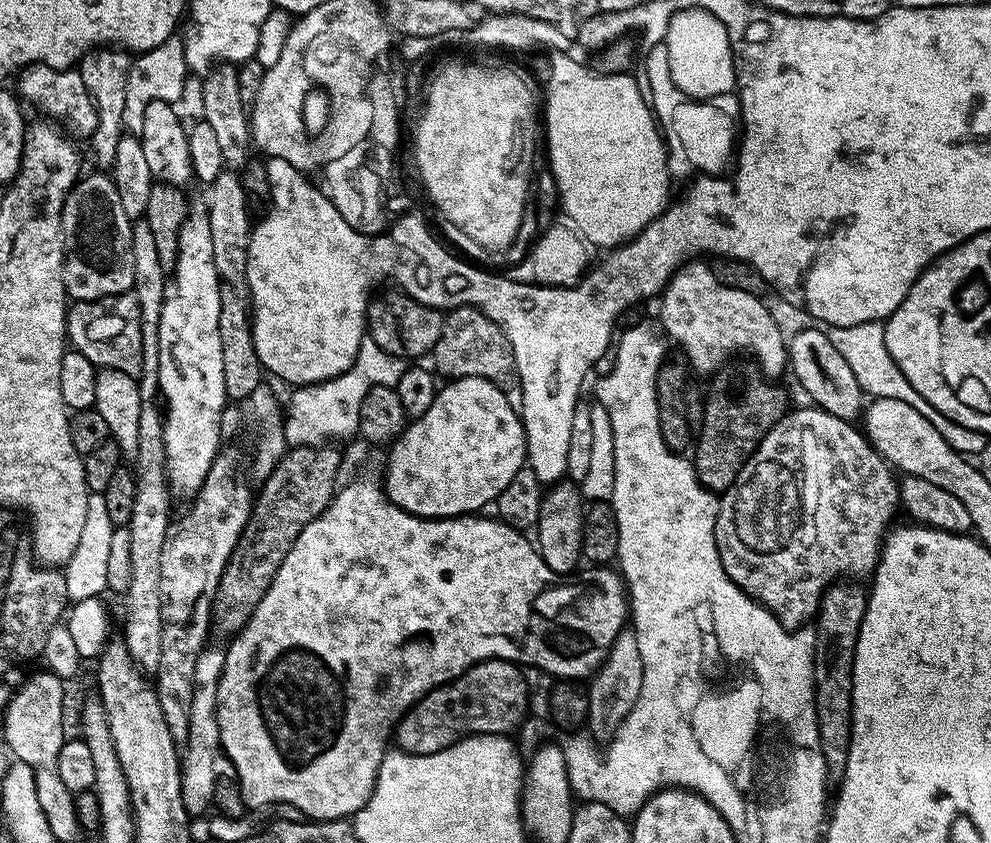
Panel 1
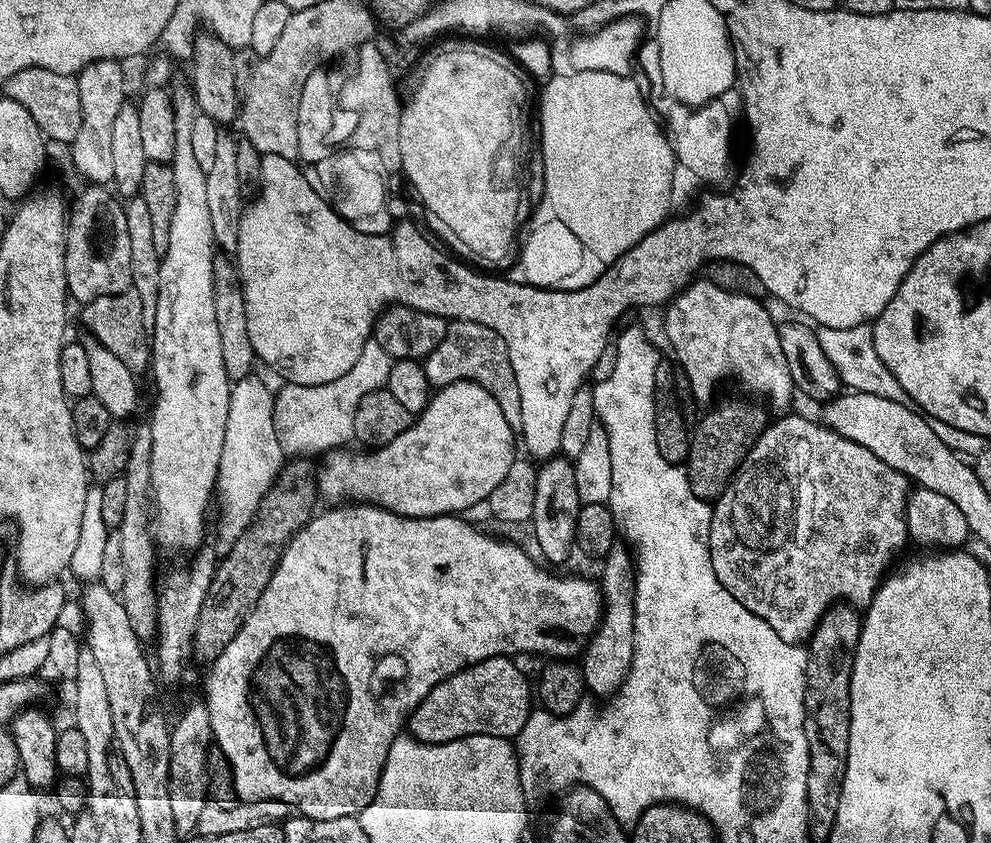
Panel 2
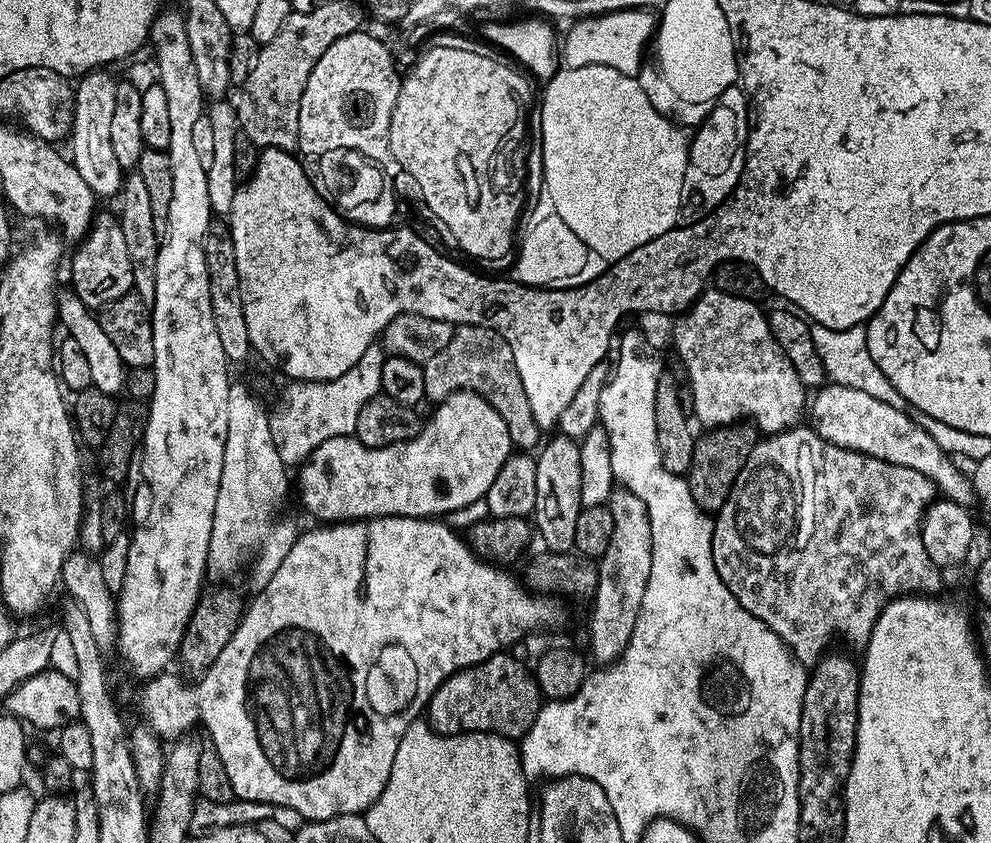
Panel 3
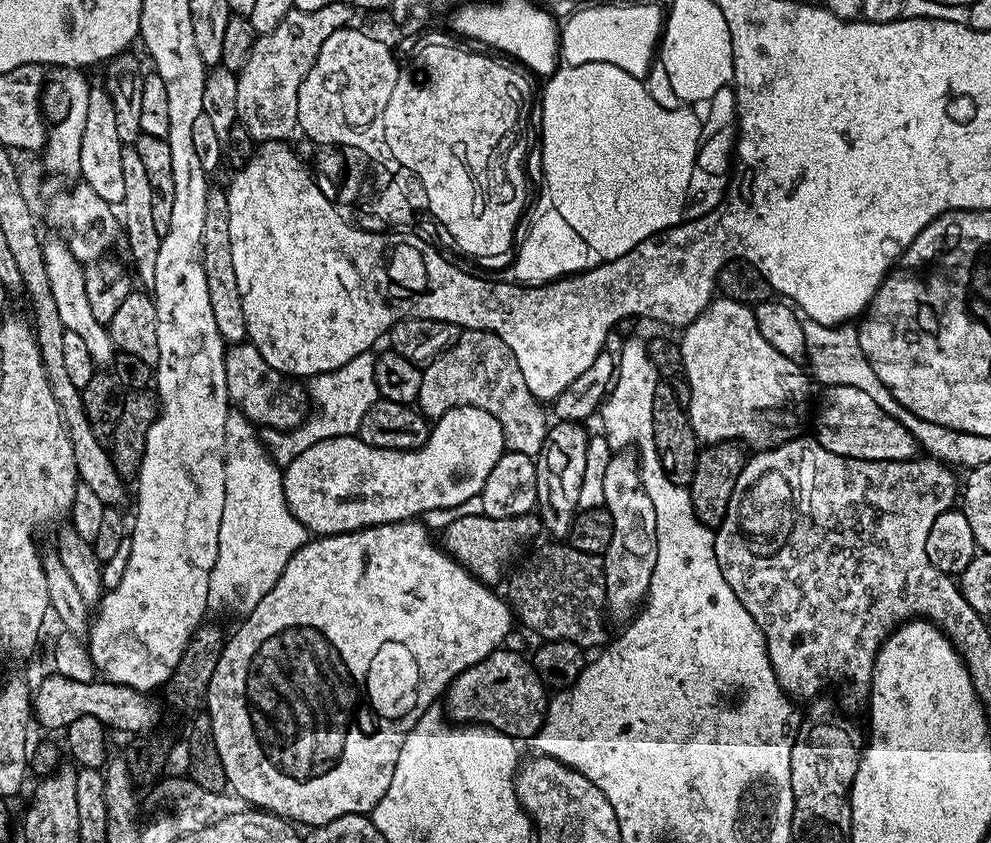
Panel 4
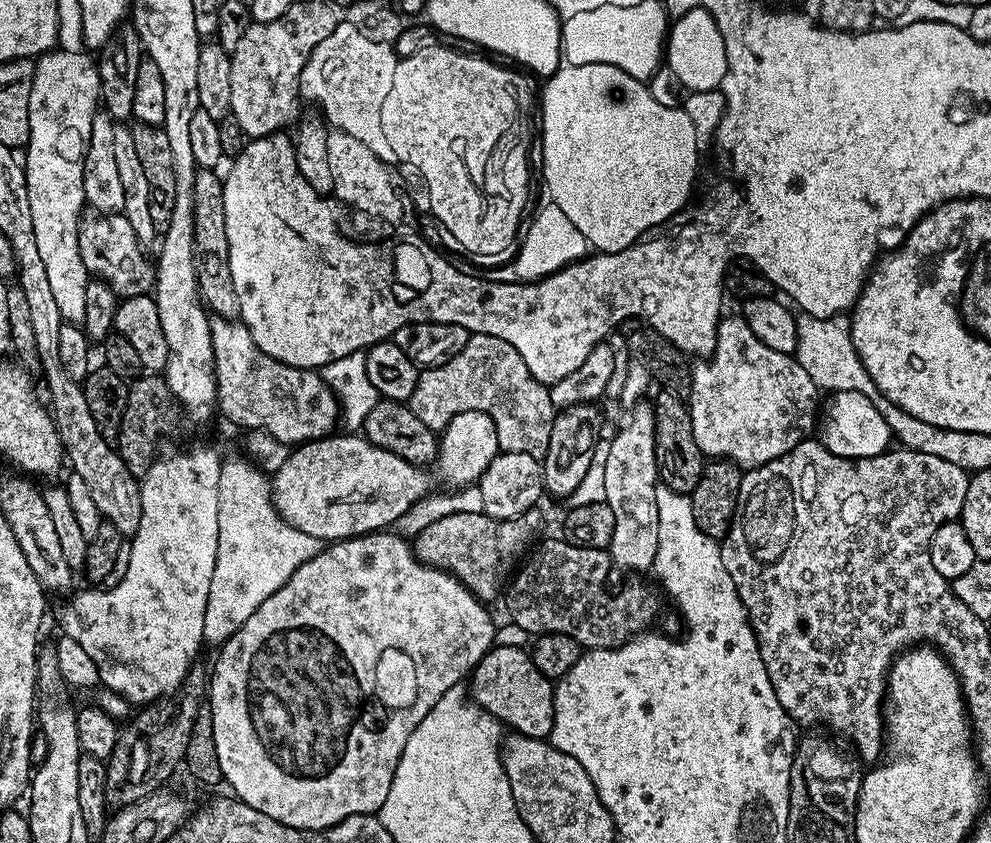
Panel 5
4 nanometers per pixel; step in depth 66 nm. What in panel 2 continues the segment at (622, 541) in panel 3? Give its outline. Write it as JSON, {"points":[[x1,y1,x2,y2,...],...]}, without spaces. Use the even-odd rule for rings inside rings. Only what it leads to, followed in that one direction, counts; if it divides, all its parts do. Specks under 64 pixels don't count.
{"points":[[617,546,603,557,604,569,598,575,600,592,604,596,604,614,595,634,582,653,584,686,589,693,611,698,619,692,634,658,634,618,636,617,636,565,627,547]]}

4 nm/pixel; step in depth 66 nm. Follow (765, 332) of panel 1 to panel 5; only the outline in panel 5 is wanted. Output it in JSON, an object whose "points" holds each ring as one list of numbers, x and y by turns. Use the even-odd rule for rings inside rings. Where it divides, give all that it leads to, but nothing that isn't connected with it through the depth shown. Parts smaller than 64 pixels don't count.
{"points":[[725,315,721,319,720,325,716,327,716,345,714,346,712,355,697,364,700,365,695,365,692,368,692,399,687,401,687,406,688,413,692,419,692,425,694,426,694,442,698,442,698,446,703,450,705,457,728,460,741,470,757,468,774,458,778,458,782,454,786,454,790,450,794,450,794,446,798,446,803,440,807,440,813,435,814,429,818,424,818,404,816,408,818,389,815,382,810,378,810,374,806,374,806,370,802,370,799,362,789,355,789,353,770,350,770,346,766,346,766,342,758,339,754,335,754,330,750,330,750,326,744,321,743,315]]}

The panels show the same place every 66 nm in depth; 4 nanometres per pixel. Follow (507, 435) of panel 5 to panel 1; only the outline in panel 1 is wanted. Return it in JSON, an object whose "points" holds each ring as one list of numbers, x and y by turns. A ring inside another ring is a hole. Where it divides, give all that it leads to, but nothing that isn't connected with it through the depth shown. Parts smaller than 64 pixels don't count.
{"points":[[453,308,445,315,442,322,442,332,436,345,431,350,430,360,436,363,437,369,435,368,435,371,437,373,440,371,444,378,455,378,458,376,486,378,490,382,497,384,503,392,509,394,515,393,520,387,520,380,516,376,514,354,506,334,502,334,500,327,494,322,490,322,490,318,486,318,486,314,482,314,477,308]]}

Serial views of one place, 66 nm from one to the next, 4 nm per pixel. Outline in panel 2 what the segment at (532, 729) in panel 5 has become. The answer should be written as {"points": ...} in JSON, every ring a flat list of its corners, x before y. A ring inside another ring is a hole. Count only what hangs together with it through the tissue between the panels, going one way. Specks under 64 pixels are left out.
{"points":[[495,656,486,658,477,664,471,664,469,668,464,668,458,674,446,678,426,698,419,706,412,711,408,717,406,725,407,731,413,740,421,740,424,744,445,744,461,740,467,736,503,736,505,738,515,738,526,726,526,718,534,711,534,688,524,677,522,669,516,665,515,659,506,656]]}

